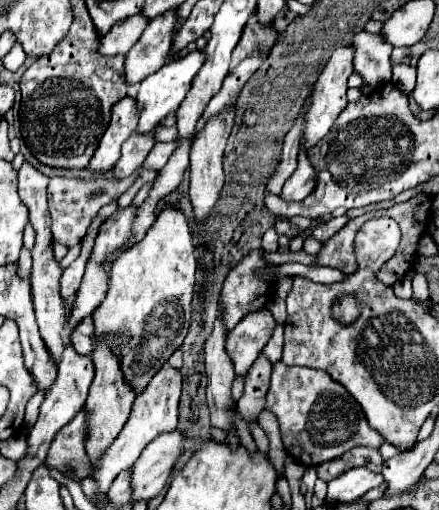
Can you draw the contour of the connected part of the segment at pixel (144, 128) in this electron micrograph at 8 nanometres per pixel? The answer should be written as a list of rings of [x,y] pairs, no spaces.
[[[196,50],[196,52],[190,52],[188,56],[176,60],[176,62],[166,62],[164,68],[154,72],[152,76],[148,76],[148,80],[144,80],[140,84],[140,90],[138,90],[138,96],[136,96],[136,104],[138,104],[138,110],[140,110],[138,128],[134,130],[136,134],[150,132],[170,112],[176,112],[176,108],[180,106],[180,100],[184,100],[184,96],[188,92],[188,84],[192,82],[192,76],[196,76],[196,72],[200,70],[200,64],[204,64],[204,52]]]

